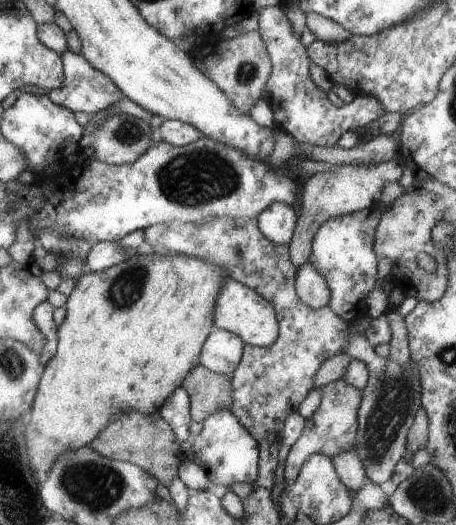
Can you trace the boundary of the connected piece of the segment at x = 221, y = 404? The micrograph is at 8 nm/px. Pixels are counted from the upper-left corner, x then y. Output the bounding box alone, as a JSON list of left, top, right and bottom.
[181,364,233,423]

